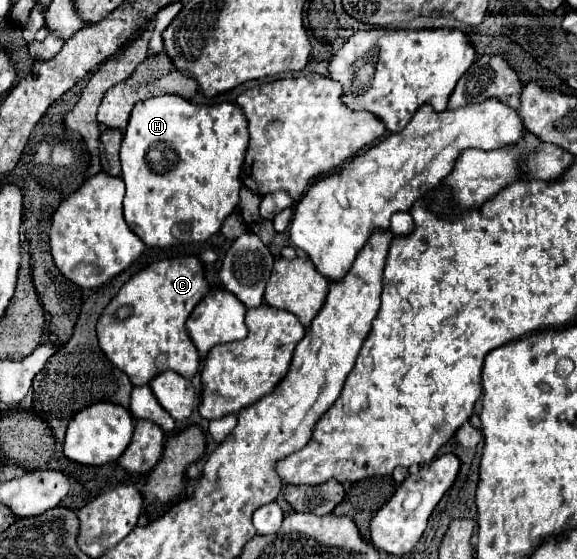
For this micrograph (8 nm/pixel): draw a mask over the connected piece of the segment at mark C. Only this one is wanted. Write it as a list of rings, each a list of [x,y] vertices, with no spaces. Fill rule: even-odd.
[[[196,256],[157,260],[134,274],[122,285],[118,295],[104,309],[96,331],[100,349],[122,369],[134,387],[148,385],[156,373],[172,369],[192,379],[200,367],[198,351],[186,333],[186,319],[192,309],[208,295],[210,285],[204,279],[202,263]],[[158,355],[166,355],[164,365],[156,365]]]

